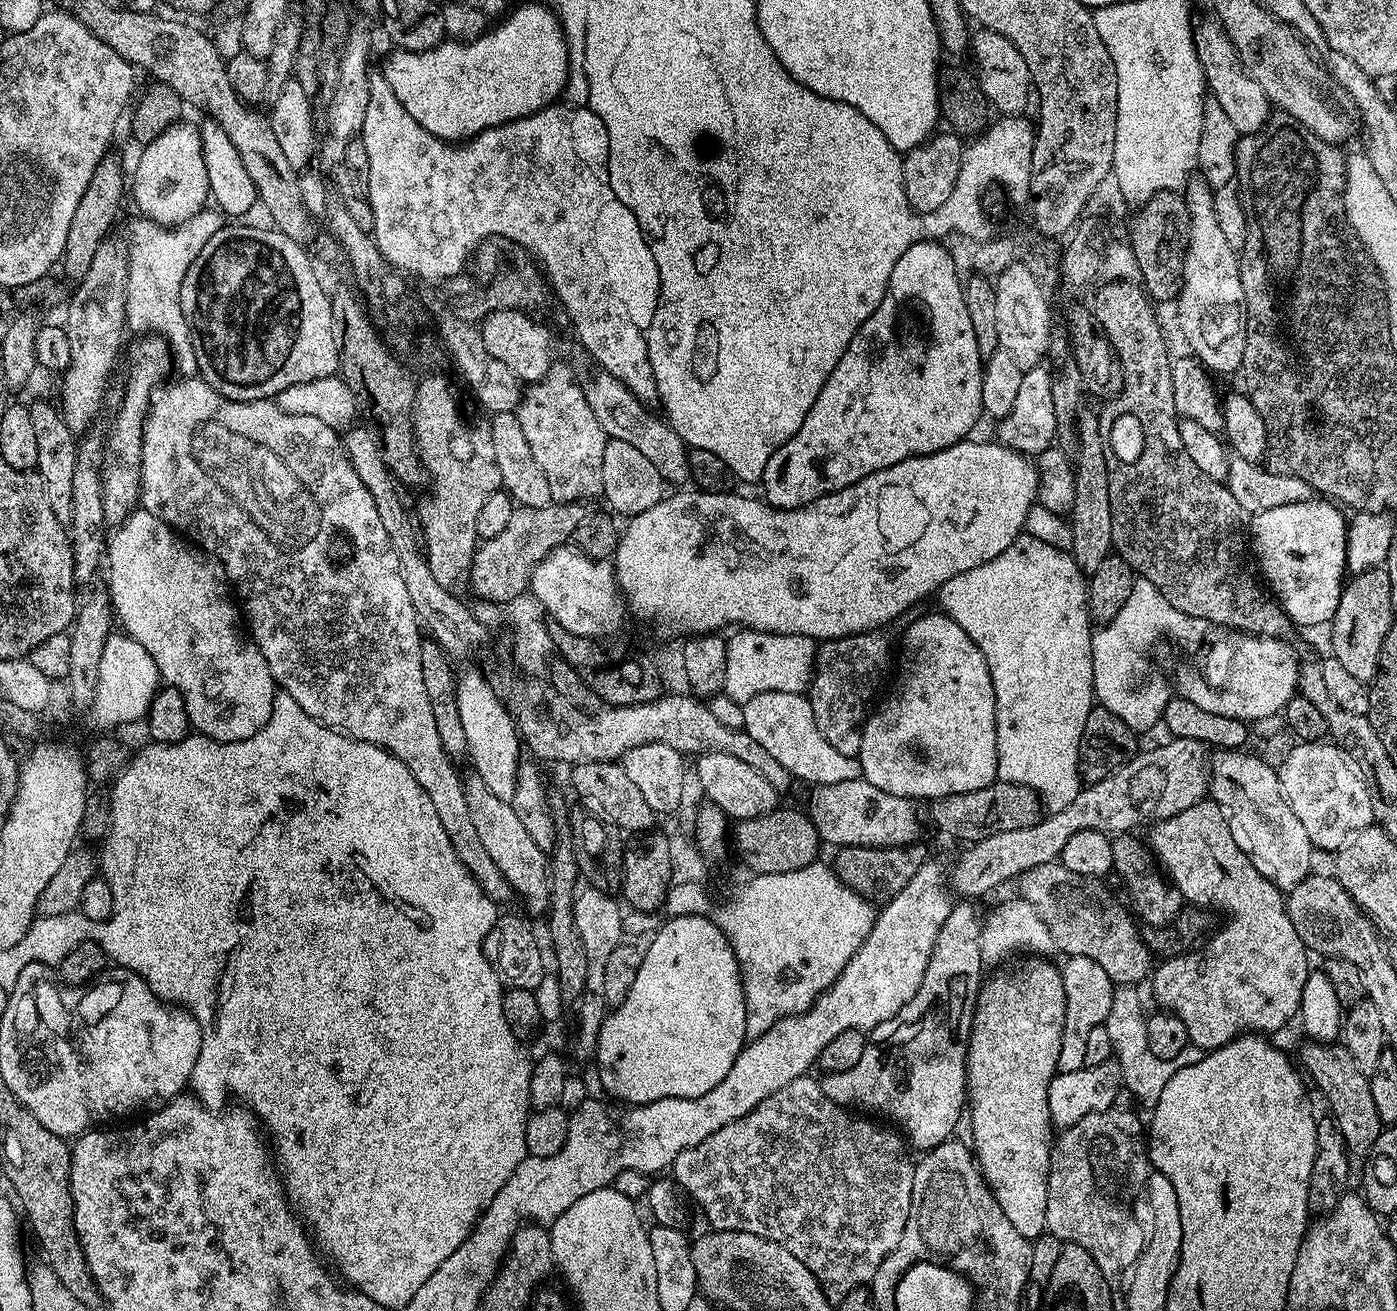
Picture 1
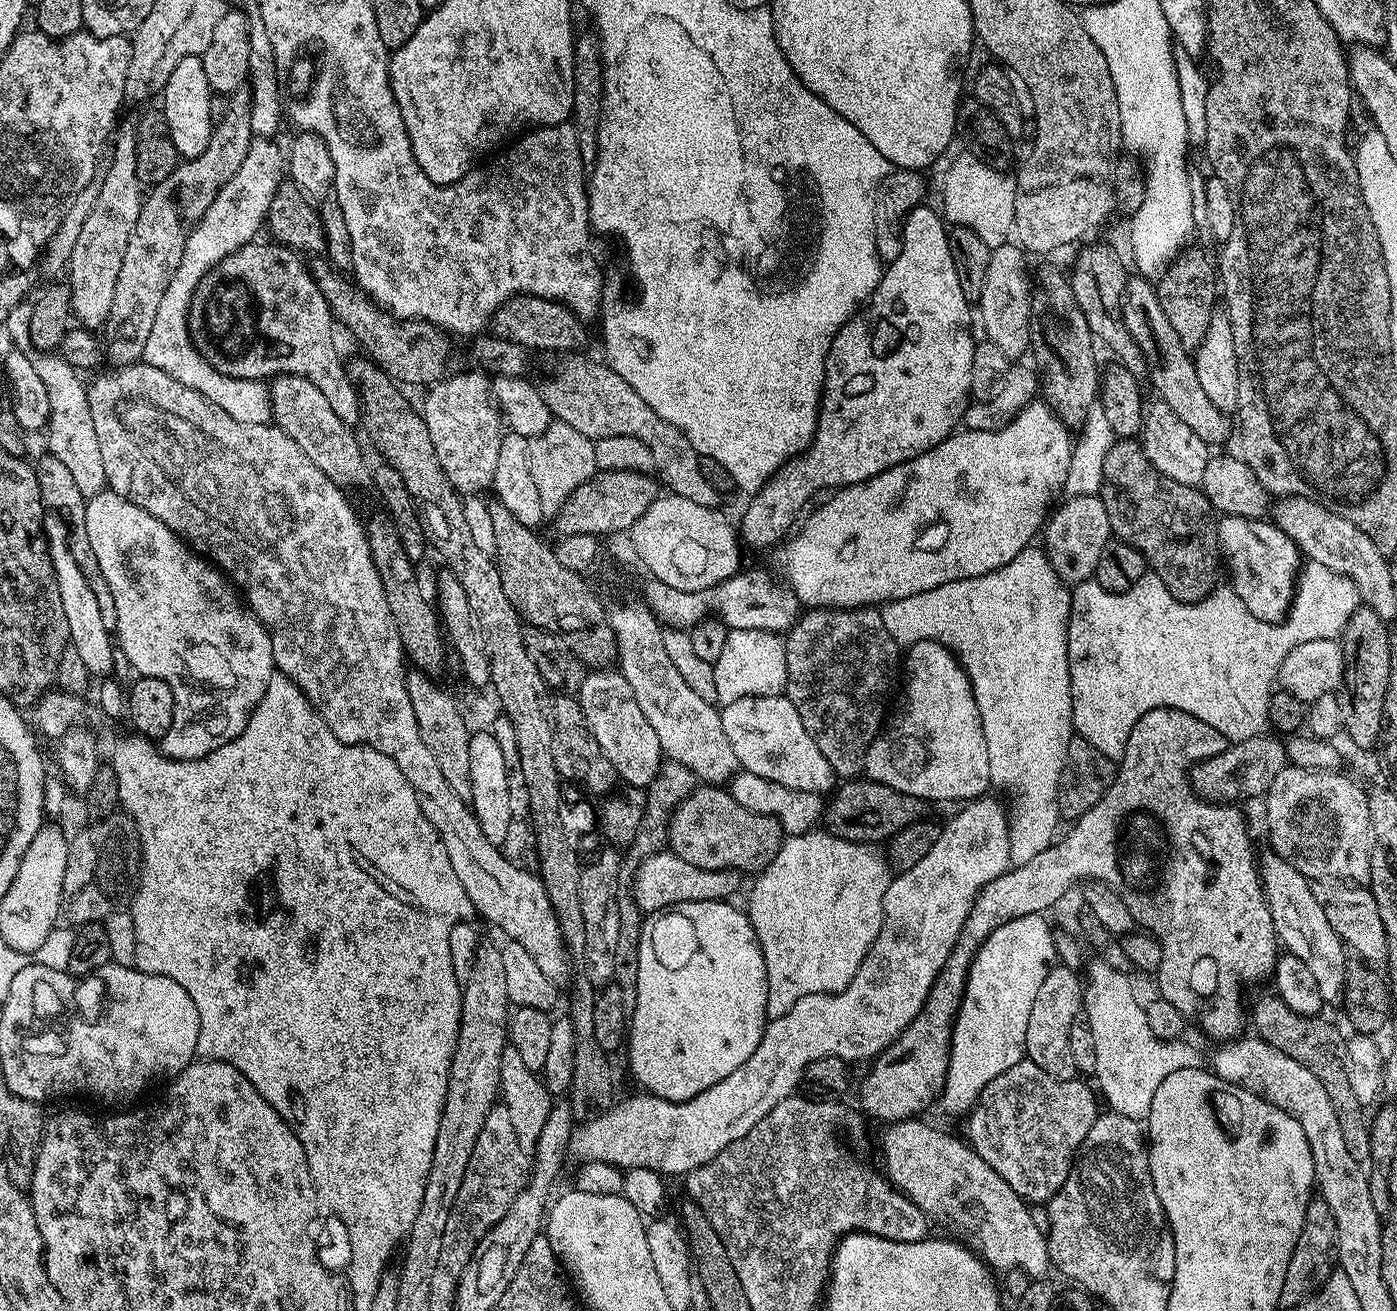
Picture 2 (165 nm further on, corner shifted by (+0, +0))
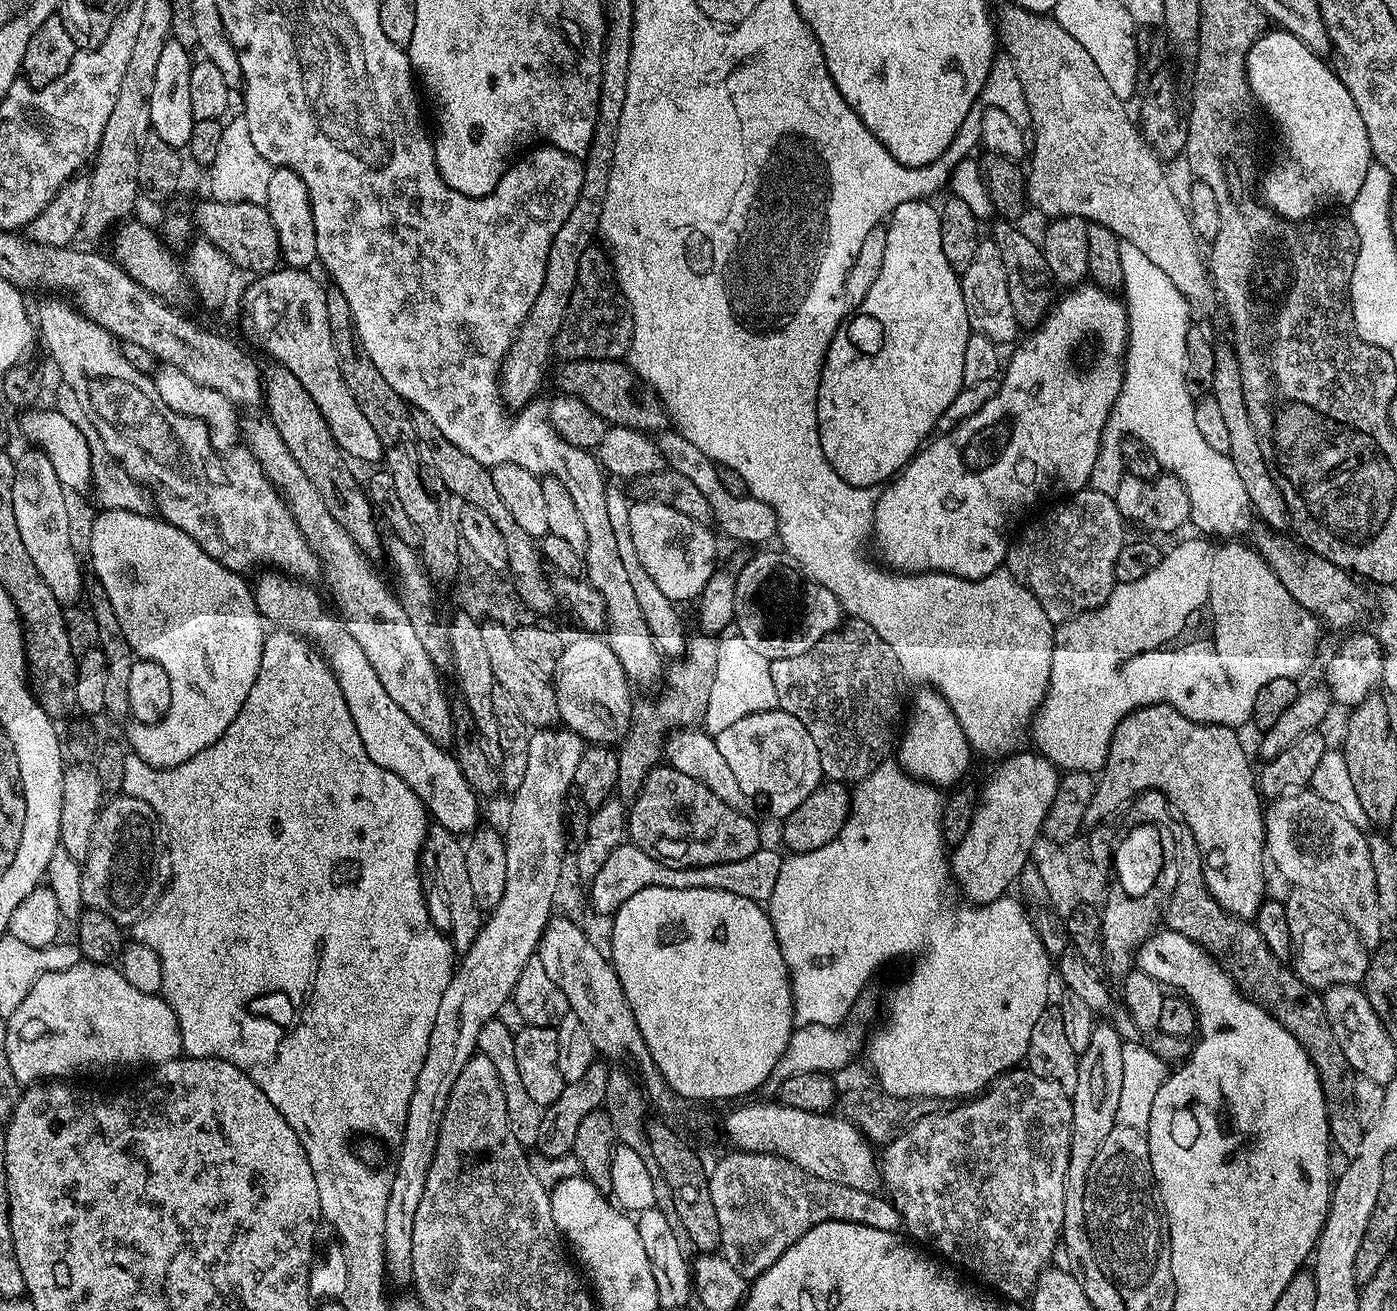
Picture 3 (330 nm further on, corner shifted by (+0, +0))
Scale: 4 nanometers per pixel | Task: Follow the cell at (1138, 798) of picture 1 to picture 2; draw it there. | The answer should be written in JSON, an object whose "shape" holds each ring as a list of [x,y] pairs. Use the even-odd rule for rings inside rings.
{"shape":[[[1265,734],[1249,740],[1238,740],[1229,743],[1228,748],[1219,752],[1218,755],[1193,764],[1188,773],[1188,783],[1191,784],[1193,793],[1201,800],[1215,802],[1221,806],[1229,802],[1240,802],[1236,800],[1252,800],[1255,796],[1263,797],[1267,793],[1270,782],[1274,782],[1274,778],[1278,778],[1278,774],[1286,766],[1285,745],[1281,741],[1279,744],[1275,738],[1277,739],[1275,735]]]}

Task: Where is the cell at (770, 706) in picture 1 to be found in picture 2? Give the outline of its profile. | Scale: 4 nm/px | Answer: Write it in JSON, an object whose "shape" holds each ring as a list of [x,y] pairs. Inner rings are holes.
{"shape":[[[787,695],[738,698],[738,702],[730,702],[720,708],[720,717],[722,730],[726,730],[726,738],[730,740],[730,746],[734,746],[734,754],[743,771],[776,782],[778,786],[786,786],[790,790],[806,790],[821,794],[833,791],[834,773],[830,762],[826,762],[822,750],[818,750],[806,726],[802,726],[802,718],[798,718],[798,710],[788,701]]]}

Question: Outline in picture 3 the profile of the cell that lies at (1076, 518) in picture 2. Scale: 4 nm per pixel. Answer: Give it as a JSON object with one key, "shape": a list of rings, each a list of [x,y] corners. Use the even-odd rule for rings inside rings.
{"shape":[[[1085,490],[1082,492],[1073,492],[1071,496],[1061,499],[1059,503],[1052,507],[1056,506],[1057,508],[1050,509],[1041,520],[1034,521],[1017,540],[1015,537],[1015,539],[1009,543],[1008,558],[1006,561],[1006,571],[1008,571],[1015,580],[1019,580],[1024,587],[1028,588],[1029,591],[1034,594],[1034,598],[1038,598],[1038,602],[1046,614],[1046,618],[1053,626],[1059,626],[1068,620],[1073,620],[1075,616],[1081,616],[1083,612],[1091,612],[1094,608],[1100,608],[1108,601],[1108,595],[1112,593],[1113,587],[1116,584],[1114,562],[1118,560],[1118,550],[1122,550],[1122,546],[1126,543],[1126,535],[1124,536],[1126,522],[1120,517],[1120,511],[1113,497],[1093,490]]]}

